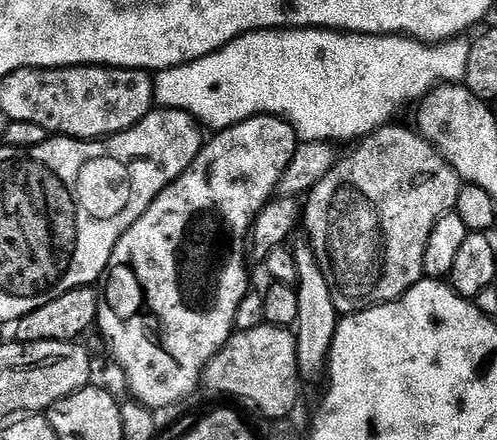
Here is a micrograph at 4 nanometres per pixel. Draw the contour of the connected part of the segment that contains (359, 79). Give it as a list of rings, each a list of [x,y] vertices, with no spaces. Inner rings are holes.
[[[289,28],[277,31],[249,31],[238,39],[234,39],[222,47],[216,53],[197,59],[191,63],[185,63],[179,67],[169,67],[154,75],[154,101],[159,108],[168,111],[183,111],[198,120],[203,128],[211,127],[211,132],[217,133],[235,127],[237,123],[243,123],[245,119],[255,119],[257,115],[277,115],[292,124],[298,132],[299,140],[307,143],[328,143],[339,145],[345,139],[361,141],[373,131],[381,127],[393,124],[394,119],[409,103],[417,104],[425,100],[439,85],[454,85],[465,80],[468,69],[468,57],[470,56],[470,43],[466,41],[450,41],[445,45],[423,45],[409,36],[397,35],[366,35],[352,34],[345,31],[327,31],[323,28]]]

